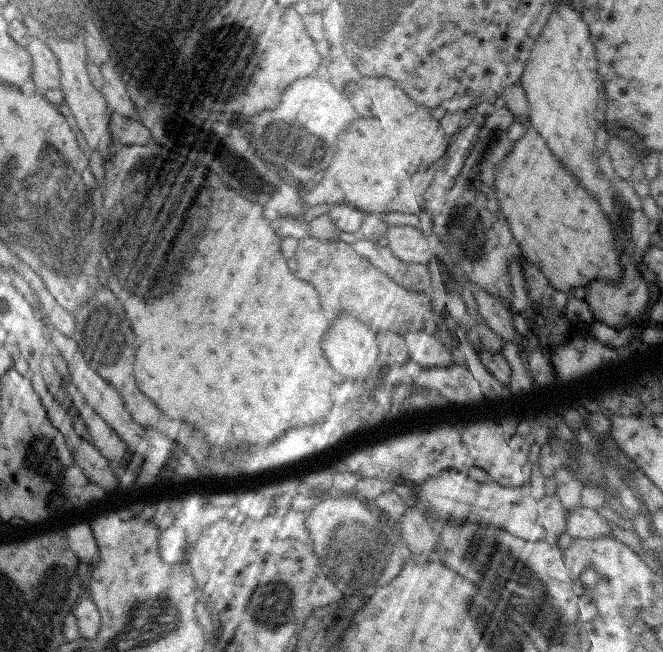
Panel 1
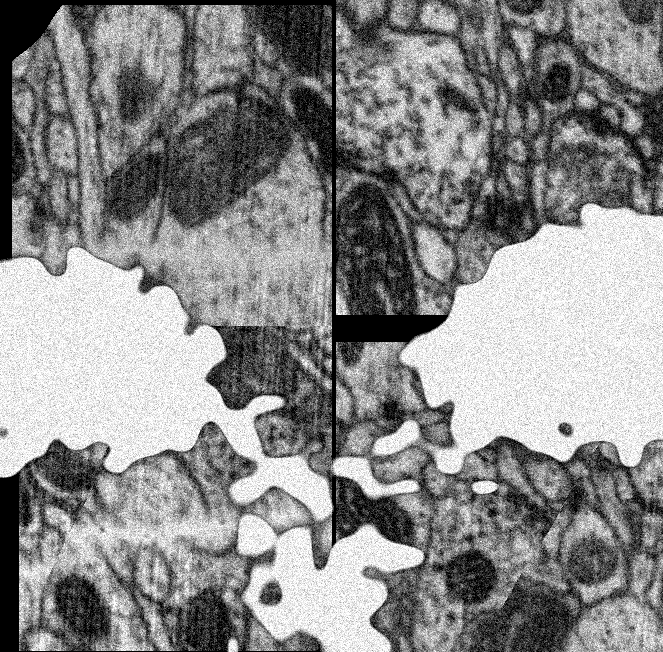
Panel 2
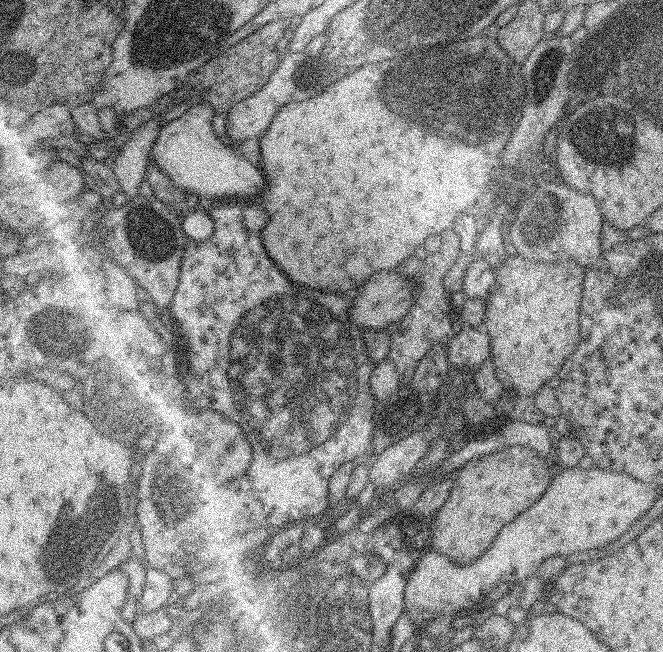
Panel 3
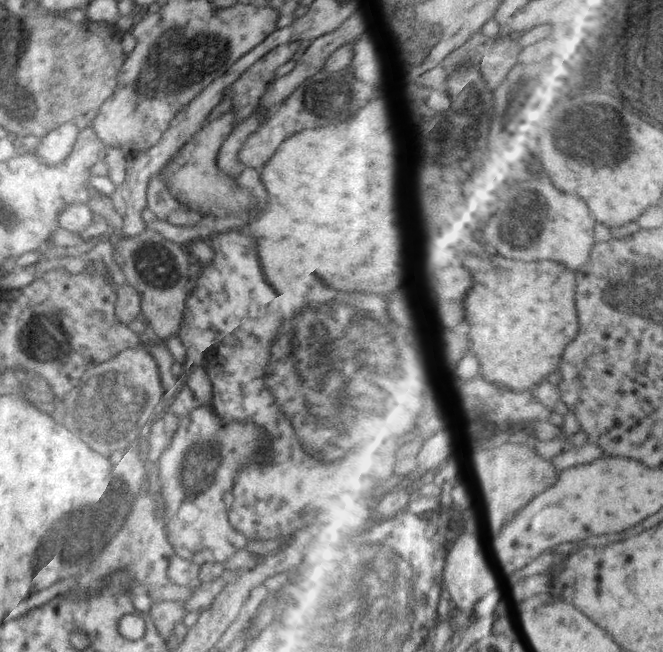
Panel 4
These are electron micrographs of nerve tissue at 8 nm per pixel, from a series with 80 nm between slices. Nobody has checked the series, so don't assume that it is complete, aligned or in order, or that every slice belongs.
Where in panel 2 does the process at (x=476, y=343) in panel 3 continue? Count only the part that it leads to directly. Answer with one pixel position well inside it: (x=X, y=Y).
(x=151, y=574)

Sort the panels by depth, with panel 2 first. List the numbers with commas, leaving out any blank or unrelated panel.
2, 1, 4, 3

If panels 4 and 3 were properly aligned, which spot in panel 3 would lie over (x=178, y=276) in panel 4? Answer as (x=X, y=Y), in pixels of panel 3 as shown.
(x=173, y=250)

